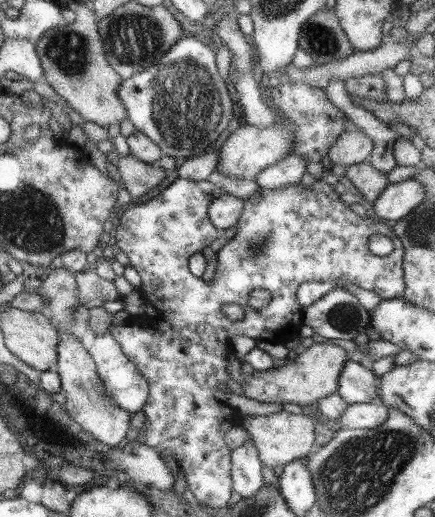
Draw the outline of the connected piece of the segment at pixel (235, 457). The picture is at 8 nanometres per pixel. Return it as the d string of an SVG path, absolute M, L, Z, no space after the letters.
M250 435L246 438L244 446L232 451L230 458L232 458L231 477L236 499L254 496L264 485L263 465L260 463L256 447L252 445Z

